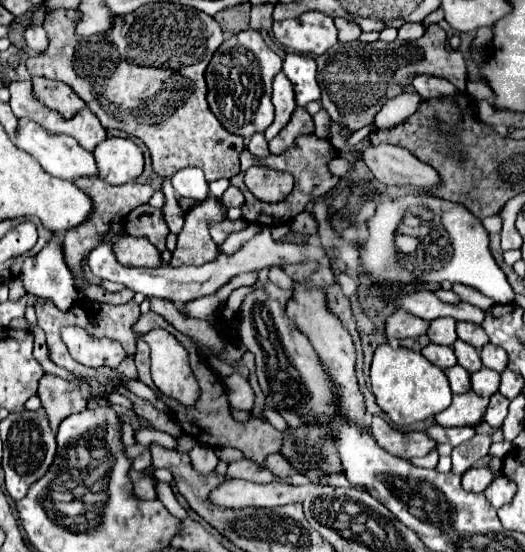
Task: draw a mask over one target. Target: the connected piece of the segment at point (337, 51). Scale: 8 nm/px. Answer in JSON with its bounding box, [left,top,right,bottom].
[317,24,467,130]

